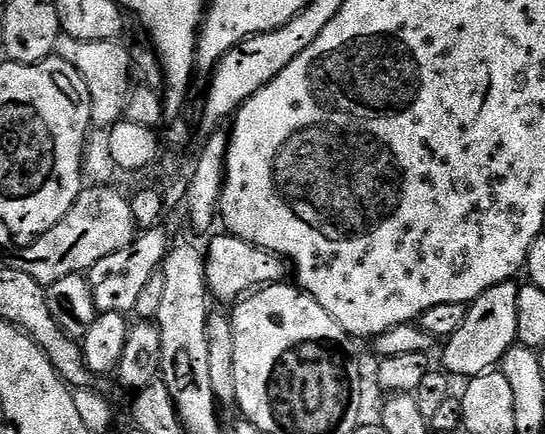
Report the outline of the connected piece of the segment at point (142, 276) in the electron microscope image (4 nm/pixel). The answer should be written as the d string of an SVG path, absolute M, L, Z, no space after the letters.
M156 227L140 232L129 247L121 247L121 251L113 251L113 255L105 255L101 263L97 263L89 271L93 301L99 313L134 314L137 299L141 291L153 279L155 273L163 268L163 261L167 257L173 244L172 238L167 238L163 227Z

